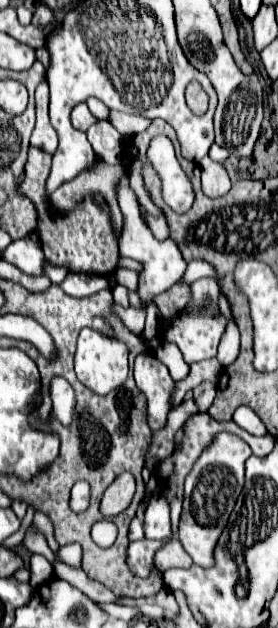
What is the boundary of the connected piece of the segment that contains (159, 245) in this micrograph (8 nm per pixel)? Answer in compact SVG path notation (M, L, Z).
M123 174L119 180L117 180L117 186L115 186L115 194L117 194L117 204L119 204L119 210L123 214L123 230L121 230L121 240L119 240L119 254L123 258L133 258L137 262L143 264L143 270L139 272L139 286L137 293L143 302L147 302L147 324L145 324L145 330L141 334L143 340L157 340L157 334L159 334L159 320L161 320L161 314L157 310L157 306L153 306L154 297L161 292L165 292L167 288L171 288L175 282L179 282L187 270L187 262L179 250L179 246L175 244L175 240L167 238L167 240L157 240L153 236L153 232L149 230L149 226L141 220L139 216L139 206L137 206L137 196L135 192L129 188L129 176Z

